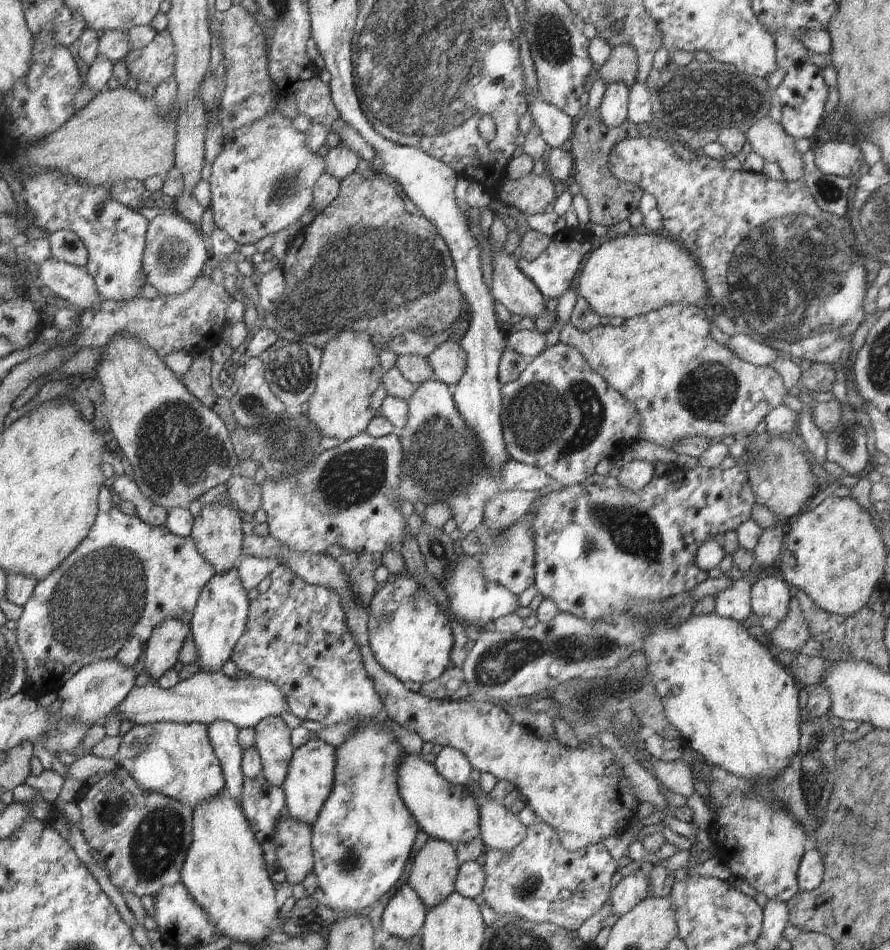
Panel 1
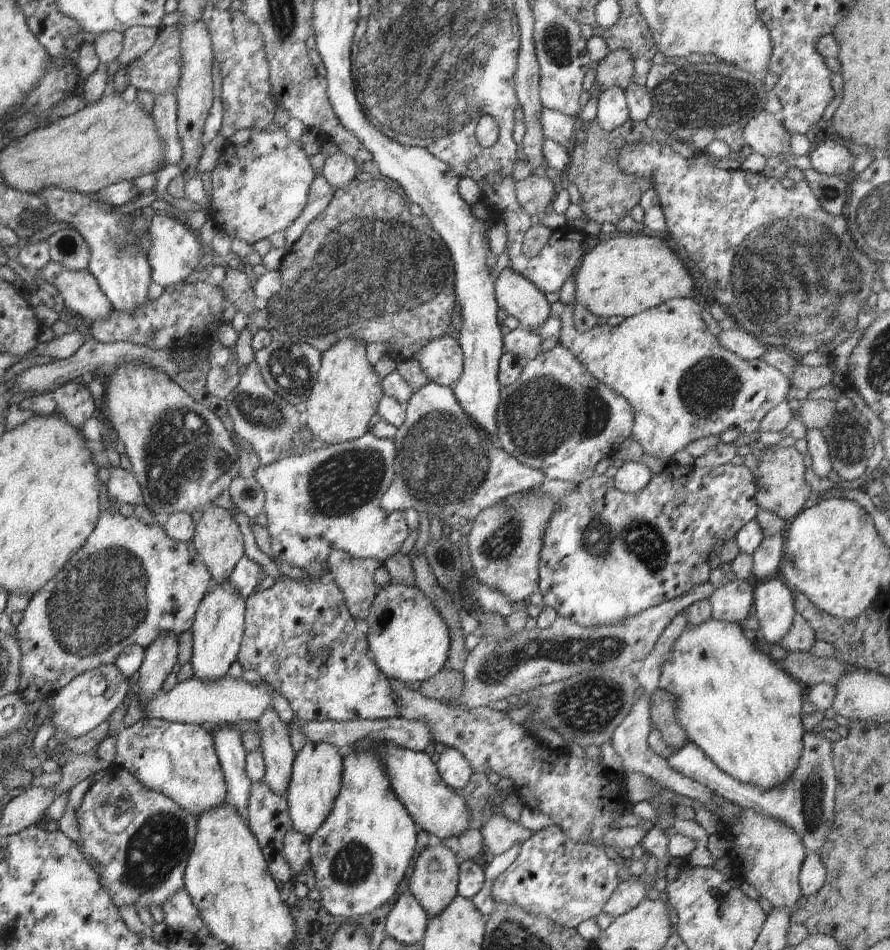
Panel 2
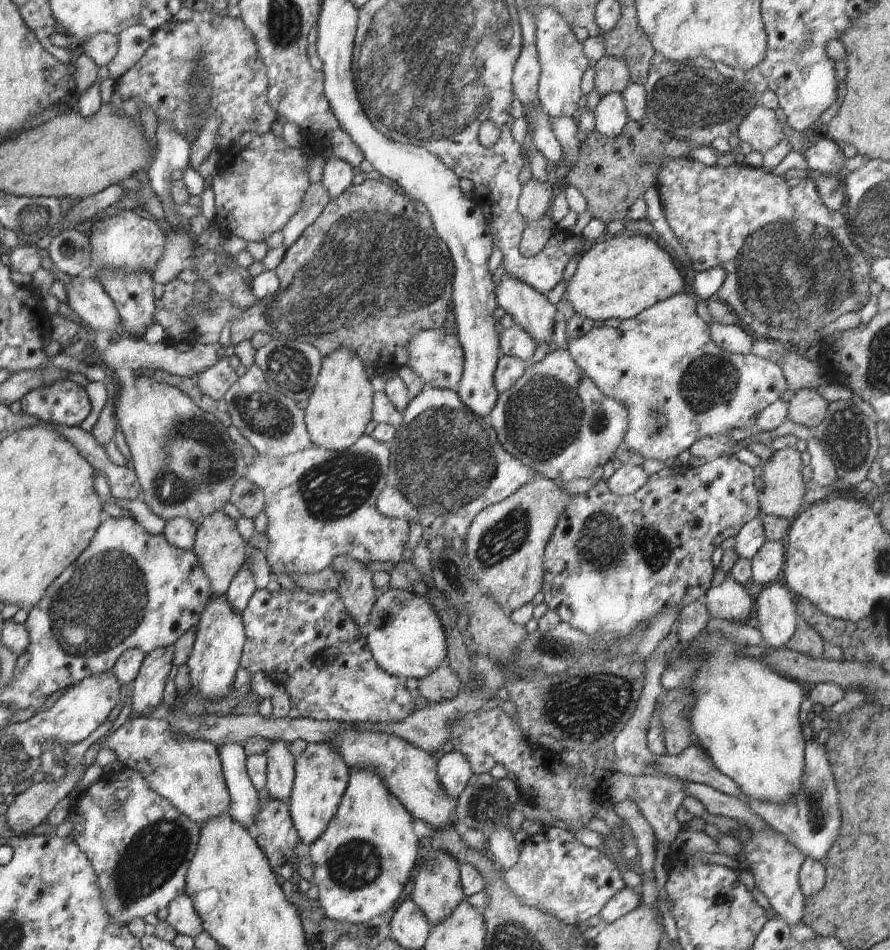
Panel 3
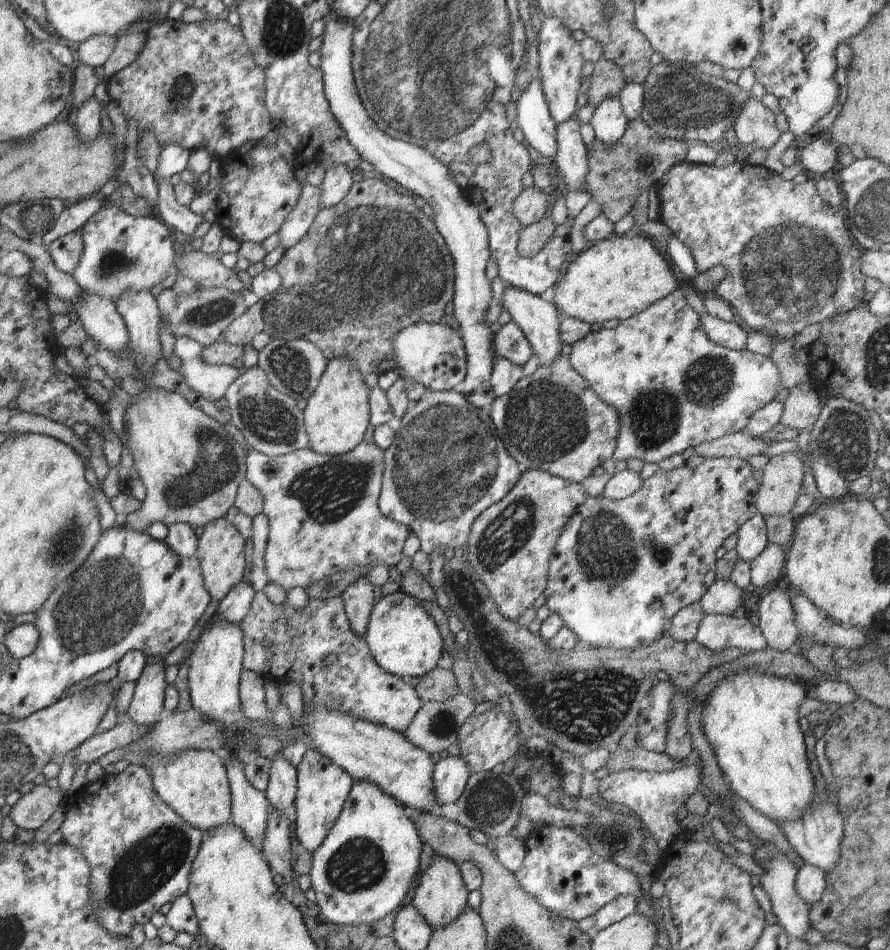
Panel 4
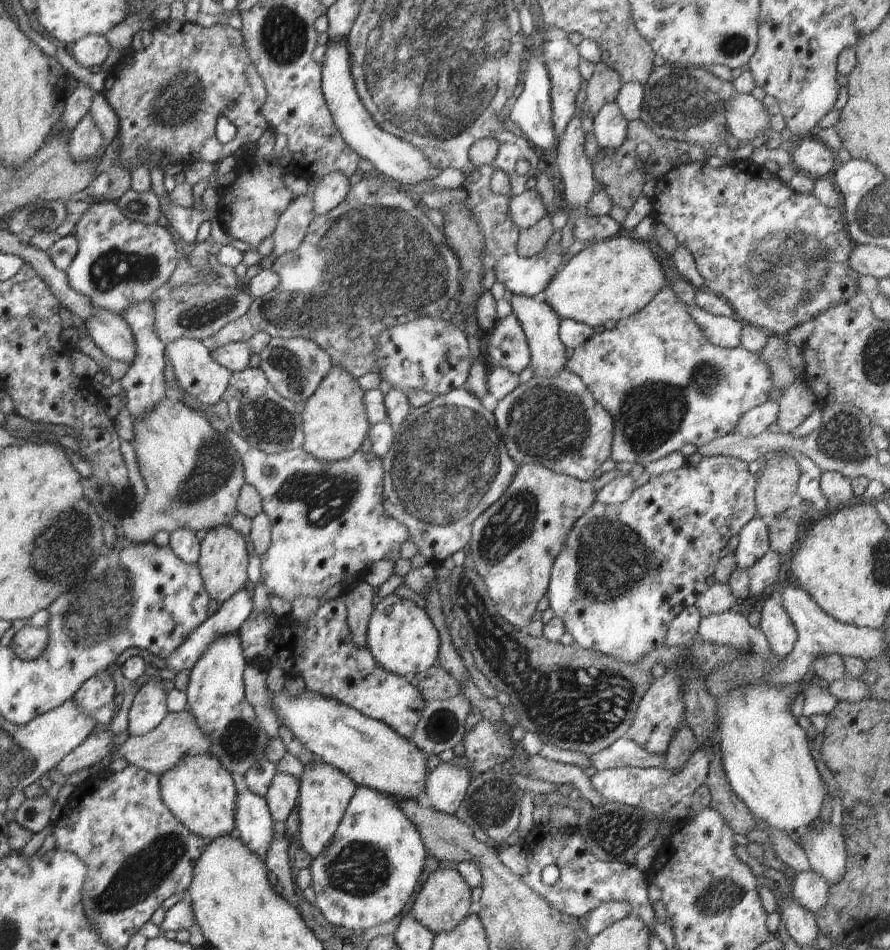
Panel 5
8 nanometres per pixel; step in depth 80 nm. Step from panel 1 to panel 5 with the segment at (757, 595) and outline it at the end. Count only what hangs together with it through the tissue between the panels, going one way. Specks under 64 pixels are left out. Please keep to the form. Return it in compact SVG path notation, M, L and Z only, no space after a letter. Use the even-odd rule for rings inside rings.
M776 594L764 602L759 627L773 652L778 657L785 658L794 648L797 630L780 598L781 595Z

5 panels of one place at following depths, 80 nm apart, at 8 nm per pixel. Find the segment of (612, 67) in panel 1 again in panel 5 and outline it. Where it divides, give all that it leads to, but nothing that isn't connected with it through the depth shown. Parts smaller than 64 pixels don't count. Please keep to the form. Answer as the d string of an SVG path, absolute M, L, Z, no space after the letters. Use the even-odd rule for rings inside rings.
M602 61L596 63L591 78L584 84L586 98L579 113L595 117L605 104L615 102L622 85L618 72Z

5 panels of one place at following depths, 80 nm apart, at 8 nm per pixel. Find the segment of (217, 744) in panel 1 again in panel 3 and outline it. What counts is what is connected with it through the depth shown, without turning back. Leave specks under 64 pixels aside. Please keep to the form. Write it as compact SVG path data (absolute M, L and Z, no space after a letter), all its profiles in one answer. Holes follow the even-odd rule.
M228 741L218 747L226 788L229 792L228 813L241 825L253 823L261 792L255 789L248 778L242 742Z

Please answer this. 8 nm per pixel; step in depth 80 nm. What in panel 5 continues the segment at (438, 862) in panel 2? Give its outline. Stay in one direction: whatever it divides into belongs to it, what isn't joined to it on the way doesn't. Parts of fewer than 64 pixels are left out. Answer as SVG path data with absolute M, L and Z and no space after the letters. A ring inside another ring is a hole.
M441 865L429 875L426 883L418 892L411 912L419 923L422 923L434 934L448 932L465 916L470 914L468 910L470 910L470 904L472 903L470 898L471 891L471 888L466 884L457 869Z

